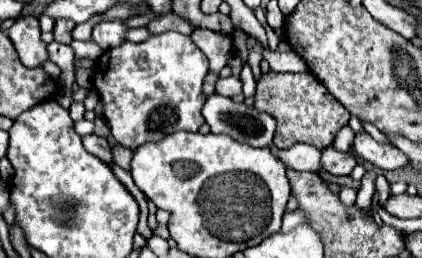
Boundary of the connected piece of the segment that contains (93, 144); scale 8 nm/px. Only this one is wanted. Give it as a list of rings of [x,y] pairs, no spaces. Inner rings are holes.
[[[88,134],[88,136],[82,136],[82,144],[84,144],[84,148],[86,148],[90,154],[98,156],[102,162],[106,162],[106,164],[112,162],[110,144],[108,144],[106,138],[96,136],[96,134]]]

